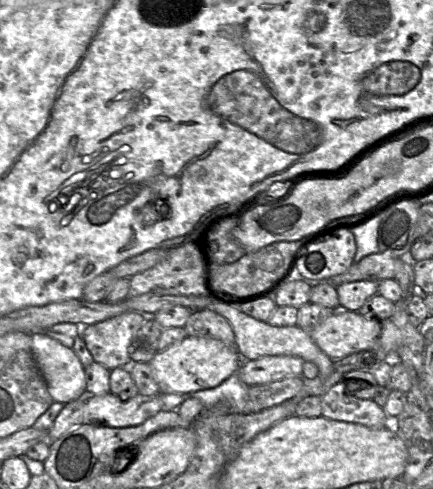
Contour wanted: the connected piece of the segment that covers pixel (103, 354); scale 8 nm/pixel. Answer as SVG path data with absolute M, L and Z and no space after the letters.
M128 311L81 329L81 337L96 363L109 370L129 367L128 348L147 316Z

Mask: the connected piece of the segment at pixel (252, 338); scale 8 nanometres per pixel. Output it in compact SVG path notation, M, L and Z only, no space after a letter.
M214 302L207 309L223 316L231 324L235 336L234 346L242 360L252 361L264 356L296 356L303 361L314 363L318 368L318 377L324 382L333 373L334 360L315 344L309 332L297 326L271 326L240 312L235 306L221 302Z

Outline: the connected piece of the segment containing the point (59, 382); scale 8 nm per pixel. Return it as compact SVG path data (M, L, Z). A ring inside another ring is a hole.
M44 332L31 334L32 352L54 402L68 402L86 396L84 367L74 351Z

